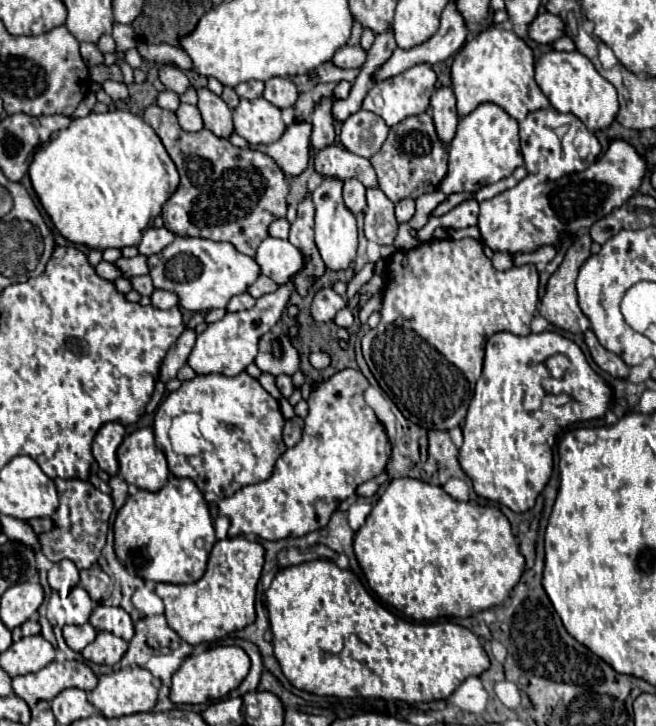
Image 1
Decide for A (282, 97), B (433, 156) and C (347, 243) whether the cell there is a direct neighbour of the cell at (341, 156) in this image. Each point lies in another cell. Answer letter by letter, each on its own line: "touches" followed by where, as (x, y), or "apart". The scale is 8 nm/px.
A: apart
B: touches (375, 173)
C: touches (332, 176)

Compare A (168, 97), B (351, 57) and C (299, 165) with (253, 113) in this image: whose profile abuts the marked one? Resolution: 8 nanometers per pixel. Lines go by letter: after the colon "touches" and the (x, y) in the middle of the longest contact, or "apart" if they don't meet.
A: apart
B: apart
C: touches (269, 143)

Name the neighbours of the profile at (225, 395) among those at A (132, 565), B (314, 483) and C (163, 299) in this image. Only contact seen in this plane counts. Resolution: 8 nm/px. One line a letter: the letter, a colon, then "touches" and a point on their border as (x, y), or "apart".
A: touches (189, 479)
B: touches (258, 481)
C: apart

